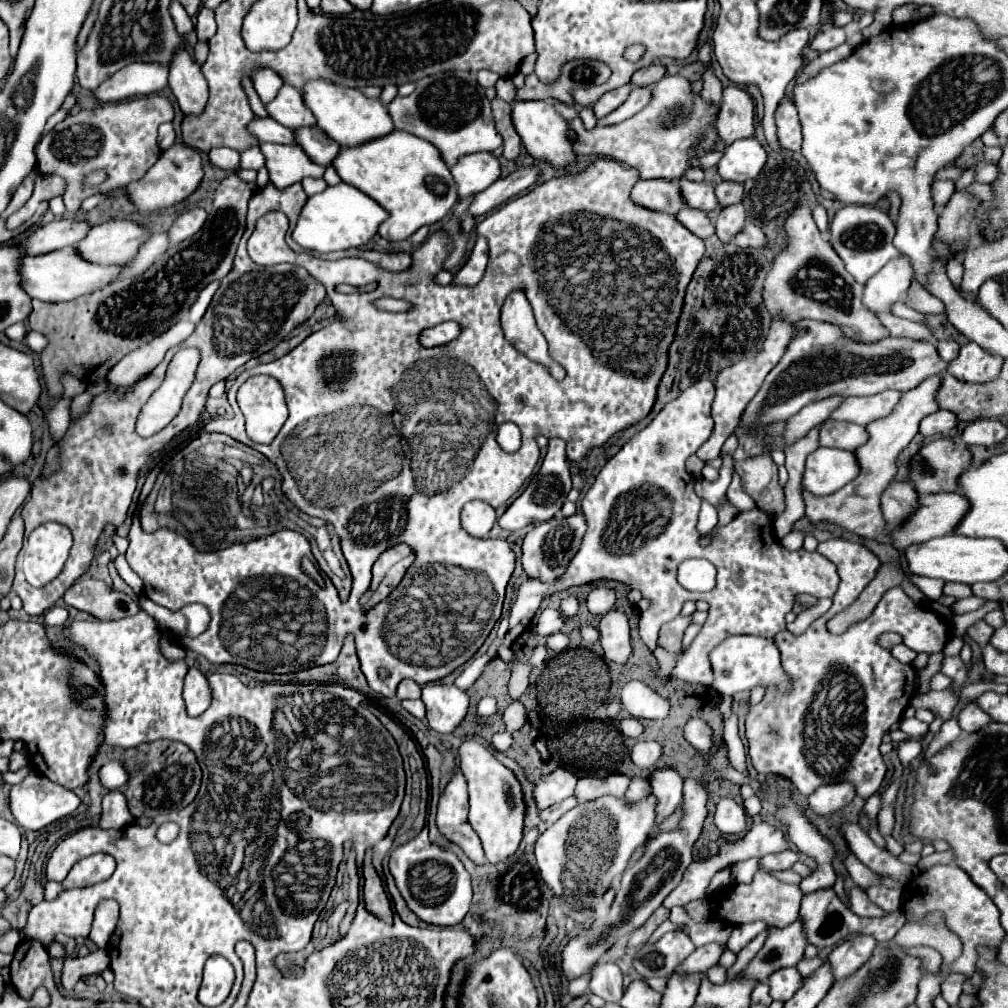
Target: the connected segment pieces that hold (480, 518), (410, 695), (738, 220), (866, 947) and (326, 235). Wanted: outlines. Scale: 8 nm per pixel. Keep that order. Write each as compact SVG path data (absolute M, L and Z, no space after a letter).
M468 501L462 507L462 527L472 537L486 537L496 523L496 511L484 501Z
M404 679L404 681L400 681L400 685L398 685L396 697L398 697L400 701L404 701L404 699L418 699L418 697L420 697L420 685L418 685L416 681L412 681L412 679Z
M730 205L720 211L716 219L716 235L722 243L732 243L736 235L744 227L744 207L742 205Z
M854 935L848 937L844 943L838 943L828 955L828 961L834 969L834 979L844 979L852 975L858 967L862 967L862 963L870 959L876 945L878 941L870 935Z
M338 183L334 187L326 187L322 193L308 197L306 205L300 211L296 229L292 233L294 241L304 247L318 253L332 253L342 251L350 247L362 247L372 239L378 225L388 217L388 213L368 195L364 195L360 189Z

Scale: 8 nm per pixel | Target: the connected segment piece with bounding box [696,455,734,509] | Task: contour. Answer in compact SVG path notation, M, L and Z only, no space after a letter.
M726 455L726 457L722 459L720 477L718 477L714 483L704 481L704 479L698 479L698 481L696 481L696 493L700 495L700 499L704 499L704 501L712 503L716 509L720 507L722 499L726 497L726 489L728 489L730 481L732 481L732 473L734 473L732 463L734 463L734 461L732 461L732 457L728 457L728 455Z

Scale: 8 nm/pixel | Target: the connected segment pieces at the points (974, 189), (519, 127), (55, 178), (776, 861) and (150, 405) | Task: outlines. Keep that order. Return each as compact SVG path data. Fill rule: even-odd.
M975 183L968 189L980 201L990 201L993 198L993 191L990 184Z
M514 101L512 103L512 125L516 133L520 135L524 147L528 153L544 163L550 163L554 167L564 167L570 161L574 161L574 149L570 143L572 131L568 129L566 121L554 111L552 101Z
M42 175L38 181L36 181L36 187L34 187L34 195L28 203L28 207L34 207L42 201L49 202L54 197L60 197L64 195L64 179L60 179L60 175Z
M780 851L780 853L770 853L770 855L764 855L760 859L760 865L764 869L774 869L774 871L784 871L784 869L790 869L794 863L798 861L798 855L794 851Z
M192 347L180 349L180 351L174 355L174 359L172 359L170 365L168 365L164 383L152 393L138 416L137 433L140 436L149 437L161 431L176 417L176 413L180 413L182 399L184 399L188 387L192 387L192 383L194 383L194 379L196 379L198 363L200 363L200 351L196 351L196 349L192 349Z

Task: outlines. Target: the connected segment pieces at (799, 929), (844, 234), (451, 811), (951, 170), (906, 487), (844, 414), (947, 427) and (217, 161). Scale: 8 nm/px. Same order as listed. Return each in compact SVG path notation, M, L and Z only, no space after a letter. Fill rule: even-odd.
M796 919L796 923L790 923L782 929L770 929L764 947L746 965L744 975L756 977L758 981L766 981L768 975L776 969L794 967L802 959L806 943L808 941L804 937L804 919Z
M844 205L834 221L830 223L830 237L832 237L832 247L840 255L840 259L846 265L846 271L858 281L866 283L874 273L878 273L888 261L896 259L900 253L892 245L894 239L894 225L888 217L888 213L868 207L868 205Z
M456 771L440 795L436 825L440 833L448 841L460 845L476 865L484 865L486 857L482 851L482 843L474 829L470 827L470 823L466 821L466 815L468 815L468 783L464 775Z
M948 165L948 167L940 169L940 171L934 175L934 179L948 179L948 181L958 181L962 173L964 173L964 167L960 167L960 165Z
M894 481L892 485L884 489L884 495L880 497L884 519L890 525L904 521L912 513L916 499L918 499L918 493L914 491L914 487L908 481Z
M884 391L870 397L848 397L830 419L850 421L856 425L866 427L872 419L884 419L884 415L892 413L892 407L900 401L900 391Z
M936 411L920 421L920 433L926 437L934 437L934 435L948 437L948 433L956 425L958 425L958 419L956 415L952 415L952 411Z
M214 147L214 149L208 153L208 159L210 159L211 165L216 165L221 169L231 170L234 173L240 170L240 155L238 155L238 151L234 151L234 149Z

